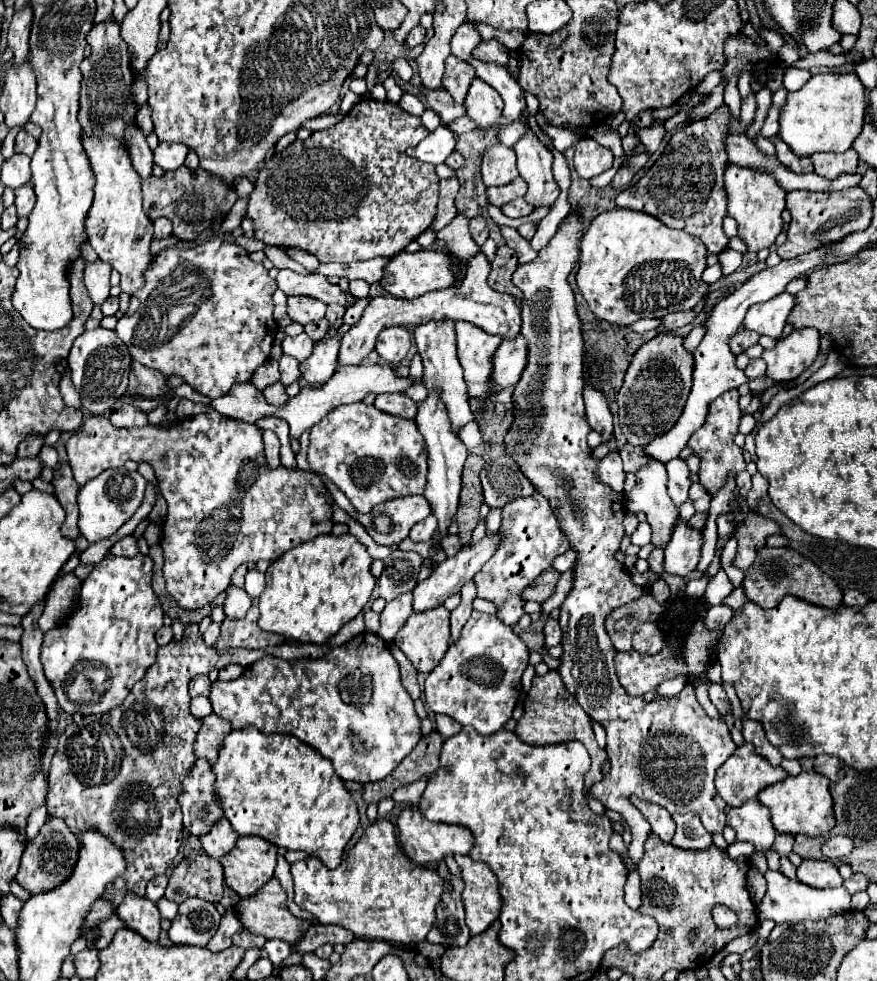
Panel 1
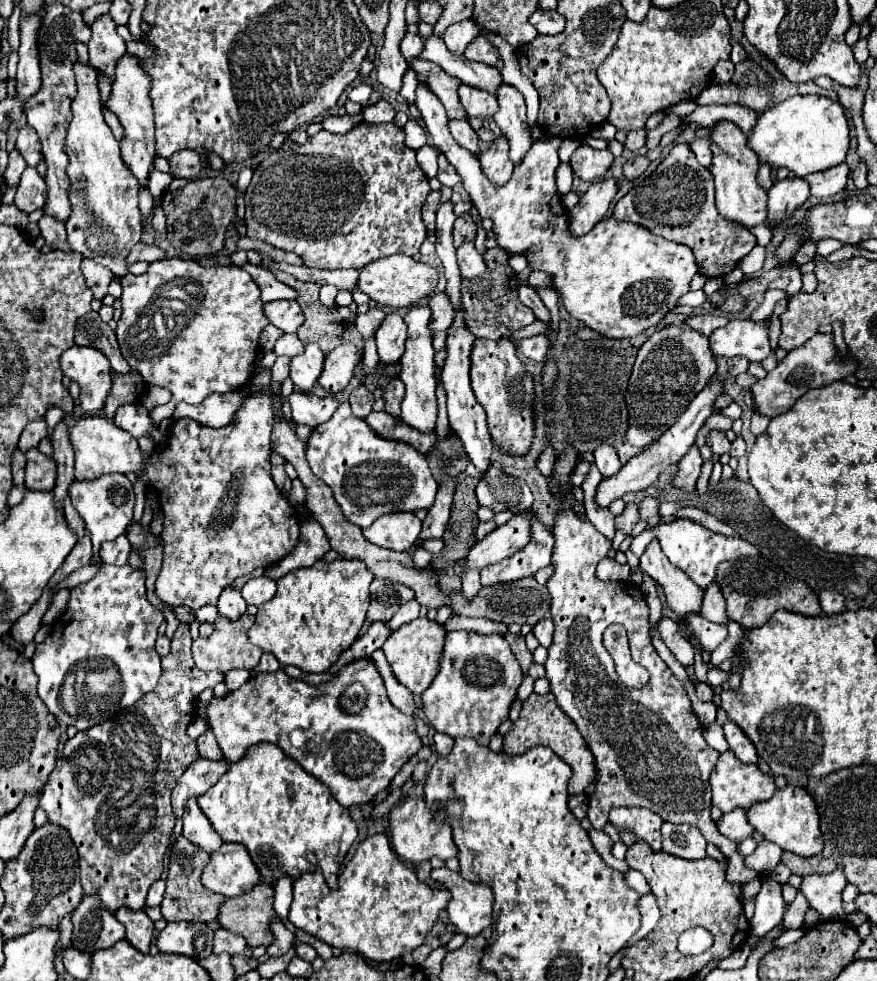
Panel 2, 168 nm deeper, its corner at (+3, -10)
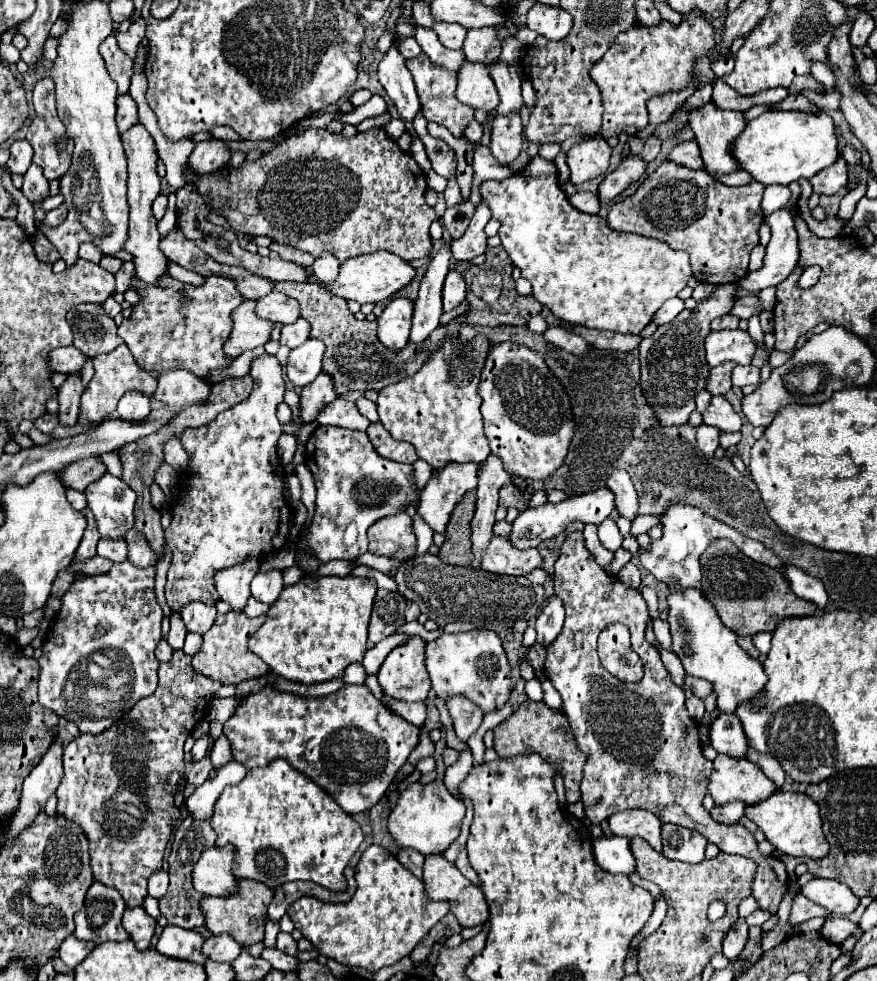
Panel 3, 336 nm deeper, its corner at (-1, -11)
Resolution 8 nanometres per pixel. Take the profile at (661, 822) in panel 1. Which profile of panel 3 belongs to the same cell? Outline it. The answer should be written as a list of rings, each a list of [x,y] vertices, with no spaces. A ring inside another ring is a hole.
[[[624,810],[616,812],[608,818],[610,832],[616,836],[644,838],[654,850],[662,850],[662,836],[660,836],[660,818],[648,810]]]

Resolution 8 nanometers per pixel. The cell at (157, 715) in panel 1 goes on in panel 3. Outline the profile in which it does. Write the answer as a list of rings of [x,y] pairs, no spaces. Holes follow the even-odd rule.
[[[174,650],[174,656],[170,662],[160,664],[158,670],[160,684],[156,692],[144,700],[140,700],[130,712],[126,712],[112,728],[104,730],[100,736],[92,734],[80,734],[64,748],[64,778],[56,790],[58,796],[58,808],[56,812],[68,820],[76,820],[88,836],[90,844],[90,868],[94,874],[94,880],[100,884],[106,884],[110,888],[116,888],[126,908],[136,908],[144,904],[144,898],[148,896],[146,884],[152,872],[162,868],[164,850],[168,846],[168,840],[180,820],[180,810],[174,804],[174,792],[176,784],[182,780],[186,772],[184,762],[184,742],[192,734],[192,728],[204,718],[204,710],[208,710],[210,700],[216,696],[216,690],[220,684],[208,676],[198,674],[192,668],[192,658],[184,654],[182,650]],[[126,778],[134,778],[138,782],[140,792],[146,788],[146,806],[128,804],[128,800],[112,800],[122,792],[128,784]]]

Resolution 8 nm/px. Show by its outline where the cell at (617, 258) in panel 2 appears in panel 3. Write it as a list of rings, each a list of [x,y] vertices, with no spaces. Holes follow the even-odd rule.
[[[536,154],[524,170],[516,172],[516,176],[508,176],[504,182],[486,180],[480,184],[480,196],[488,204],[492,218],[502,222],[498,232],[502,246],[514,266],[522,270],[522,278],[530,280],[534,298],[564,322],[620,334],[640,334],[652,322],[652,316],[662,308],[662,304],[676,298],[692,278],[690,256],[686,252],[668,248],[662,240],[632,232],[616,232],[608,228],[606,218],[600,214],[576,210],[558,184],[558,168],[554,160],[544,160]]]

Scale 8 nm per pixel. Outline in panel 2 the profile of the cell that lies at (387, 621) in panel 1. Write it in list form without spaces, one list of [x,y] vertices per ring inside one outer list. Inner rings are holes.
[[[416,599],[404,603],[404,605],[396,611],[396,615],[388,621],[388,627],[390,627],[390,629],[398,629],[398,627],[414,621],[414,619],[418,617],[418,611],[420,611],[420,603],[416,603]]]

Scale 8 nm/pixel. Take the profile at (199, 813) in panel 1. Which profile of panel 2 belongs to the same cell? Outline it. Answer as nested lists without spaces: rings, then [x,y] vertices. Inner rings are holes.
[[[196,759],[184,775],[178,779],[174,791],[172,791],[172,809],[174,815],[180,817],[184,813],[184,807],[192,795],[202,795],[208,791],[228,769],[228,763],[224,759],[210,761],[210,759]]]

